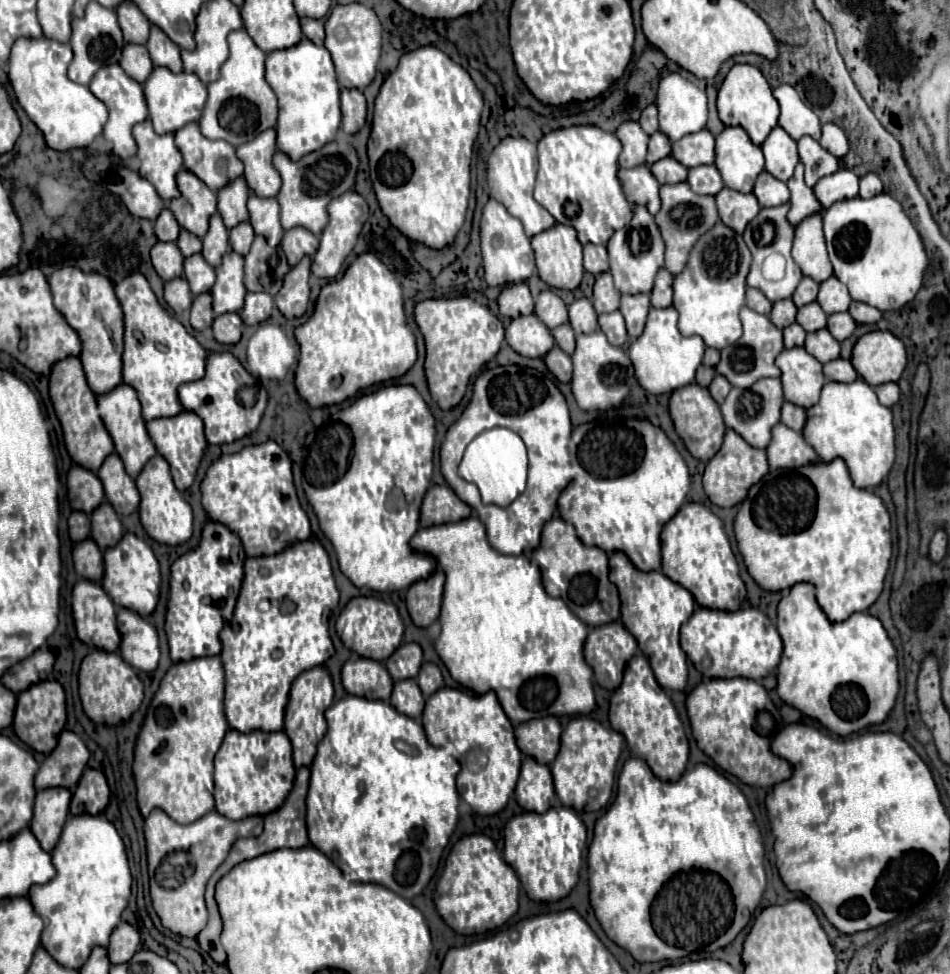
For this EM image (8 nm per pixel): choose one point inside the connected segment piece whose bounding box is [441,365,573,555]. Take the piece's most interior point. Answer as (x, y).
(523, 400)

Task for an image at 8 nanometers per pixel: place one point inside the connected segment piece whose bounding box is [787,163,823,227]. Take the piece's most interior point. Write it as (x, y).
(804, 203)

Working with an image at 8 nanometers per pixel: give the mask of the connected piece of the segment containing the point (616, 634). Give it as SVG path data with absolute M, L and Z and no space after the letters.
M613 621L591 629L583 653L591 663L595 681L603 689L615 691L623 681L627 661L637 653L637 641L621 621Z

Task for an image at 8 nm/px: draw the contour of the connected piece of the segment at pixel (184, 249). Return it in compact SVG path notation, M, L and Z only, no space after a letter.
M181 231L181 235L179 235L179 239L177 239L177 245L179 245L179 249L181 249L181 253L185 255L185 257L191 257L191 255L195 255L195 253L201 253L201 247L203 247L203 243L201 243L201 239L199 237L195 237L195 235L191 235L189 231Z

